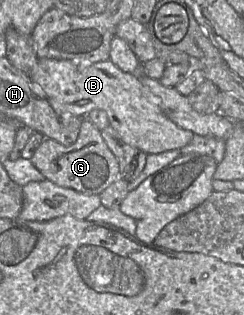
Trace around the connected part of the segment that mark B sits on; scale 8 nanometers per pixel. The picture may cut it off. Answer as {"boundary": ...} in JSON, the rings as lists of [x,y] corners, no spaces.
{"boundary":[[[40,58],[30,76],[45,92],[58,114],[87,117],[94,109],[104,110],[110,125],[122,140],[147,154],[180,149],[191,142],[192,131],[172,122],[141,83],[137,73],[119,69],[111,60],[82,63],[65,59]]]}

